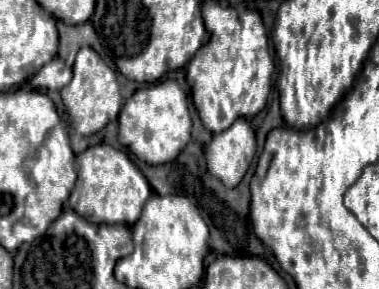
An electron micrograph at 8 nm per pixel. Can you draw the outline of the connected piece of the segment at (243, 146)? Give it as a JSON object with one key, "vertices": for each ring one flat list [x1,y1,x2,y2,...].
{"vertices":[[239,118,231,128,215,134,205,148,207,168,227,188,235,188,255,158,255,132,249,120]]}

